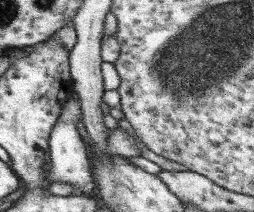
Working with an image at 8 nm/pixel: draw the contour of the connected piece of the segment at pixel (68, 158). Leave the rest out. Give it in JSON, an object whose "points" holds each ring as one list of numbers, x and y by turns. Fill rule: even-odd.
{"points":[[72,98,65,106,62,120,59,119,57,126,51,131,51,156,47,168,49,182,67,182,67,184,74,186,76,193,84,194,85,192,91,192,96,184,93,184,93,178,91,178,91,162,89,162,87,148,85,148,85,144,81,140,81,134,77,130,77,120,81,118,79,103,80,101]]}

